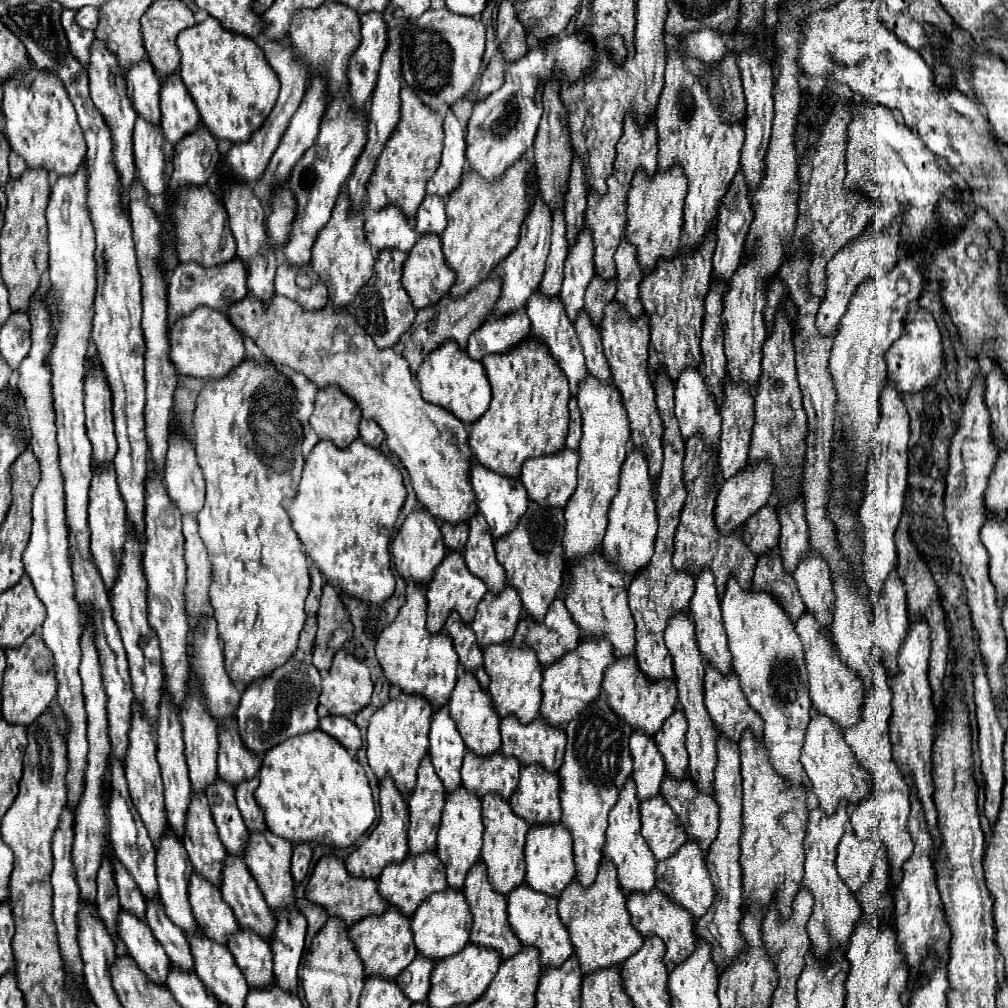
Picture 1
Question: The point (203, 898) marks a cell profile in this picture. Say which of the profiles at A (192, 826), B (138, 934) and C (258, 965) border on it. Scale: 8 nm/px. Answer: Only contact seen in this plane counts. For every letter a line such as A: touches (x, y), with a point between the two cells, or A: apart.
A: touches (205, 877)
B: apart
C: touches (231, 934)

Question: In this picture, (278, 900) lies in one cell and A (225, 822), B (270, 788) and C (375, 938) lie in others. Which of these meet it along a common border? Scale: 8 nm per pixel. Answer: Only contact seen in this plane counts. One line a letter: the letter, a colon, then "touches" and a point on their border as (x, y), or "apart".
A: touches (244, 844)
B: touches (279, 836)
C: apart

